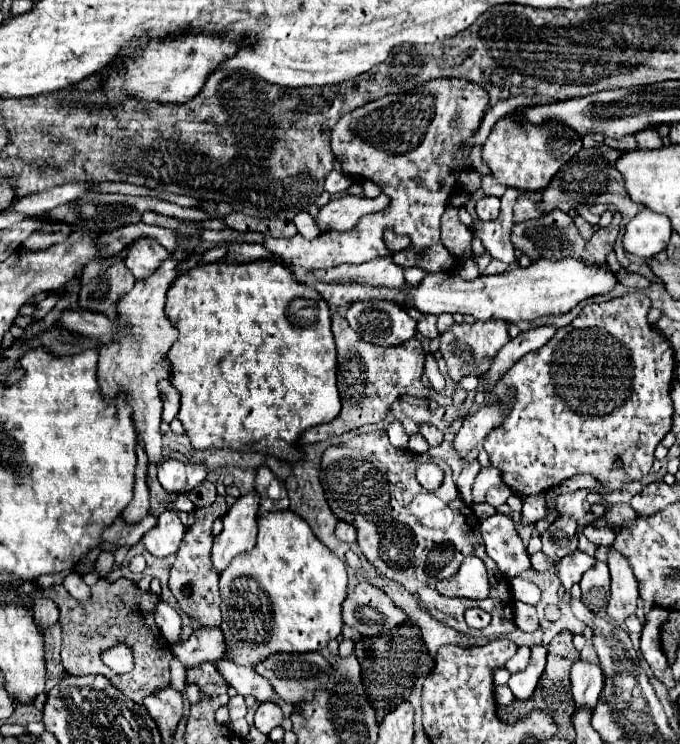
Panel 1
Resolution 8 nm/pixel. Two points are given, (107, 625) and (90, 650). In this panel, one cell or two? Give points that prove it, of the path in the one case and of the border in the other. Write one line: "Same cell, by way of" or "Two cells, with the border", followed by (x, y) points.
Same cell, by way of (107, 642), (93, 647)

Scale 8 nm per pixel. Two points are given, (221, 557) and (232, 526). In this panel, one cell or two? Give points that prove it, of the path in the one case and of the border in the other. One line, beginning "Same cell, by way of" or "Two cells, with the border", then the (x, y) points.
Same cell, by way of (219, 554)

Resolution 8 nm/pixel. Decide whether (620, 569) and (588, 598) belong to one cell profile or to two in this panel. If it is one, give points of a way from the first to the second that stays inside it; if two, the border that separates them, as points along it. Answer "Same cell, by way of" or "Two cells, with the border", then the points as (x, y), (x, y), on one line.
Two cells, with the border (605, 615), (606, 608), (610, 599), (611, 584), (610, 571), (607, 562)

